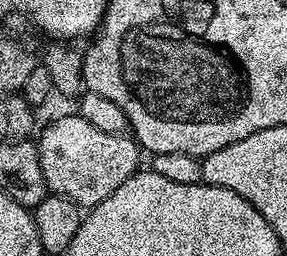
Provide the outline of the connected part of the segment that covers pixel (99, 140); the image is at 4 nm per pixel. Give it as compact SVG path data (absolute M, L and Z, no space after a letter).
M78 115L60 117L43 129L38 133L42 175L46 175L48 188L55 196L70 199L78 206L102 203L141 168L142 150L131 136L106 135L106 131L98 131Z

